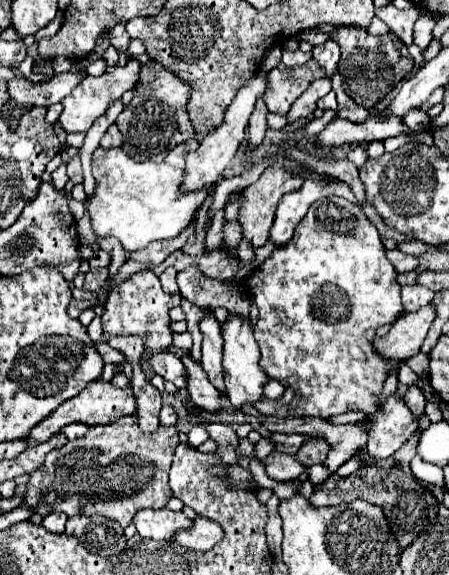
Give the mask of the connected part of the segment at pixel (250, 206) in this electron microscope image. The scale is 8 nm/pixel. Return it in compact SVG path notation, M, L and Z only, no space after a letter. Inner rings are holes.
M273 164L271 168L267 168L267 170L261 174L261 178L259 178L257 182L253 182L251 186L247 186L247 188L243 190L245 204L243 204L243 208L241 208L241 224L243 224L243 230L245 230L245 232L243 232L245 238L253 244L253 248L259 248L259 246L263 246L263 244L267 242L267 238L269 238L269 228L273 226L275 208L277 208L281 196L287 194L287 192L299 190L301 184L303 184L303 176L301 176L301 174L299 174L299 176L289 174L289 172L283 170L283 166Z

